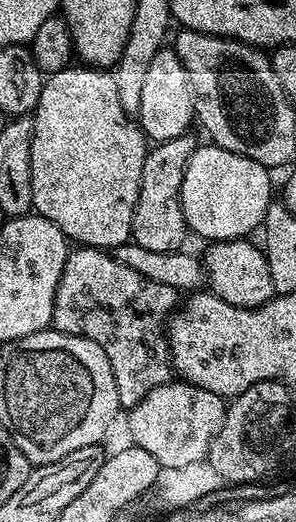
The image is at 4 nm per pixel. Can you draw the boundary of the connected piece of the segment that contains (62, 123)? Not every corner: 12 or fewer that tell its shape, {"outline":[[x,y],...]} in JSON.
{"outline":[[109,69],[44,78],[36,216],[70,242],[133,236],[147,138]]}

